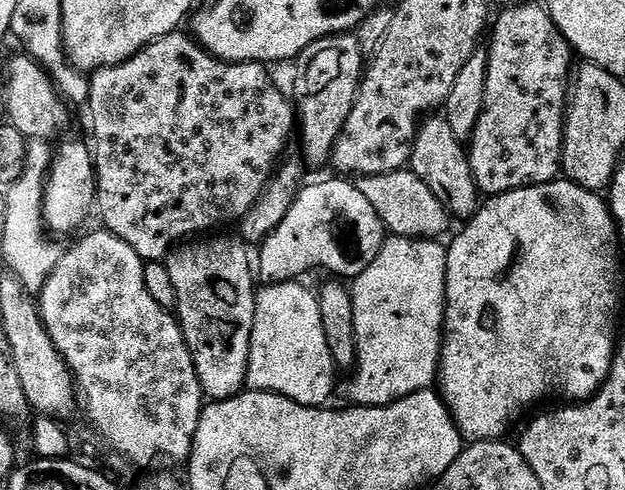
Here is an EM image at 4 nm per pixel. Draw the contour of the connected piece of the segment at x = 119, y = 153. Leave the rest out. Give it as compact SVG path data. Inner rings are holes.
M173 33L162 39L149 43L130 59L112 67L102 67L89 76L90 91L84 96L86 102L86 135L84 142L94 161L94 174L97 186L97 210L102 210L105 230L111 231L137 253L144 261L167 258L168 252L175 245L198 237L201 231L210 231L221 223L230 223L238 219L249 207L257 208L264 198L262 180L264 174L258 170L258 155L250 155L250 70L252 63L225 63L217 59L209 51L198 46L187 35ZM206 107L218 107L218 111L226 111L226 115L210 115L210 123L206 123Z

